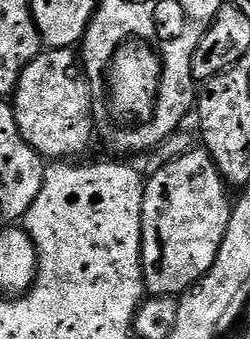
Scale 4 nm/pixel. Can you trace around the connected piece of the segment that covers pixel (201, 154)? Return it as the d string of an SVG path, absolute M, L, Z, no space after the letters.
M191 147L186 153L172 157L161 169L148 174L143 191L143 219L141 220L141 270L146 290L154 297L177 297L195 285L215 263L223 235L227 235L234 202L229 201L230 186L225 184L219 167L203 147Z

